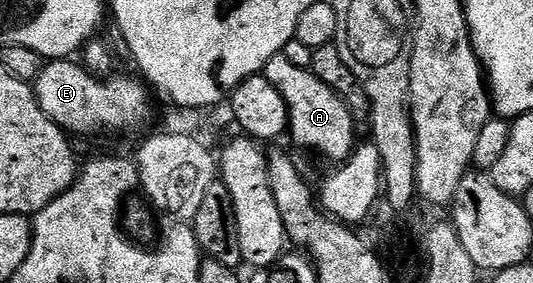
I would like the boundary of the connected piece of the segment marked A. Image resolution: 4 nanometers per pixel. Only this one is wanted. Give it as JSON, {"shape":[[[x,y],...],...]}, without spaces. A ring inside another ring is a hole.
{"shape":[[[283,54],[273,56],[263,69],[264,78],[281,92],[281,100],[287,105],[287,121],[289,123],[289,138],[307,150],[316,150],[324,154],[331,164],[342,164],[351,156],[357,145],[355,130],[357,123],[349,112],[345,100],[333,92],[327,84],[321,84],[310,69],[299,68]]]}

